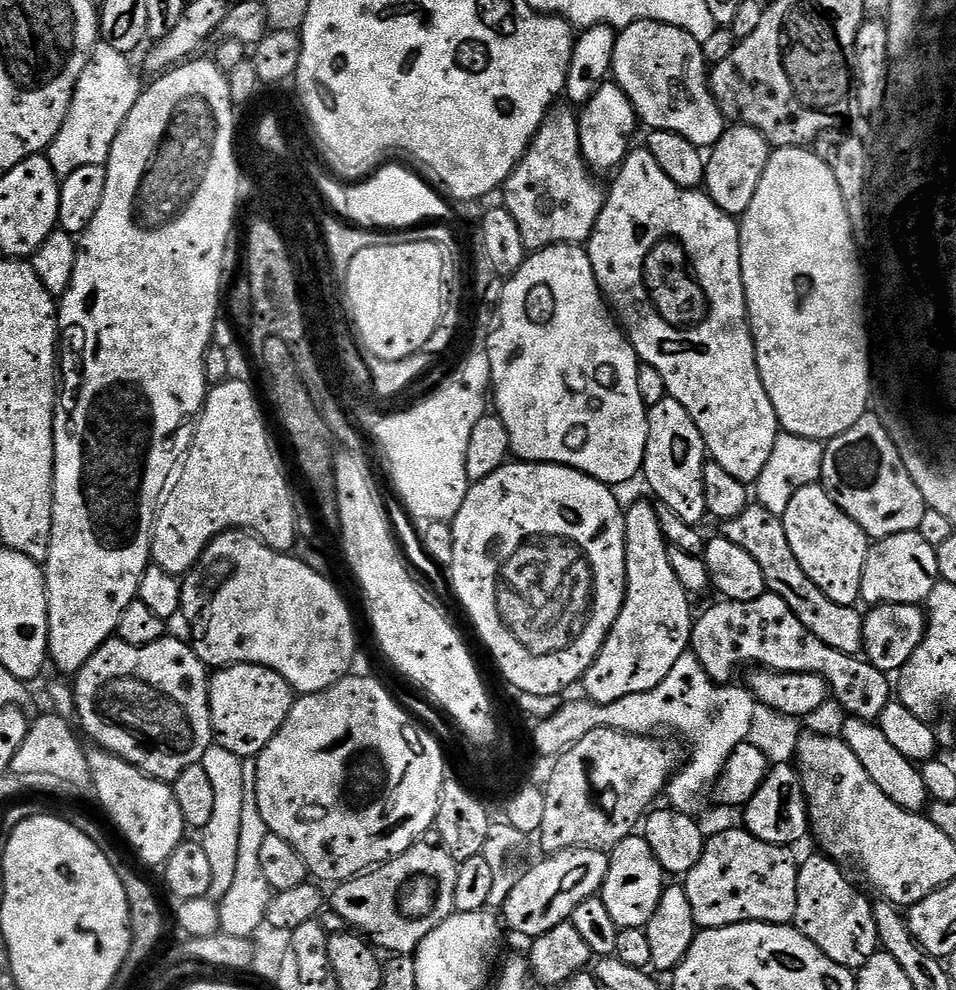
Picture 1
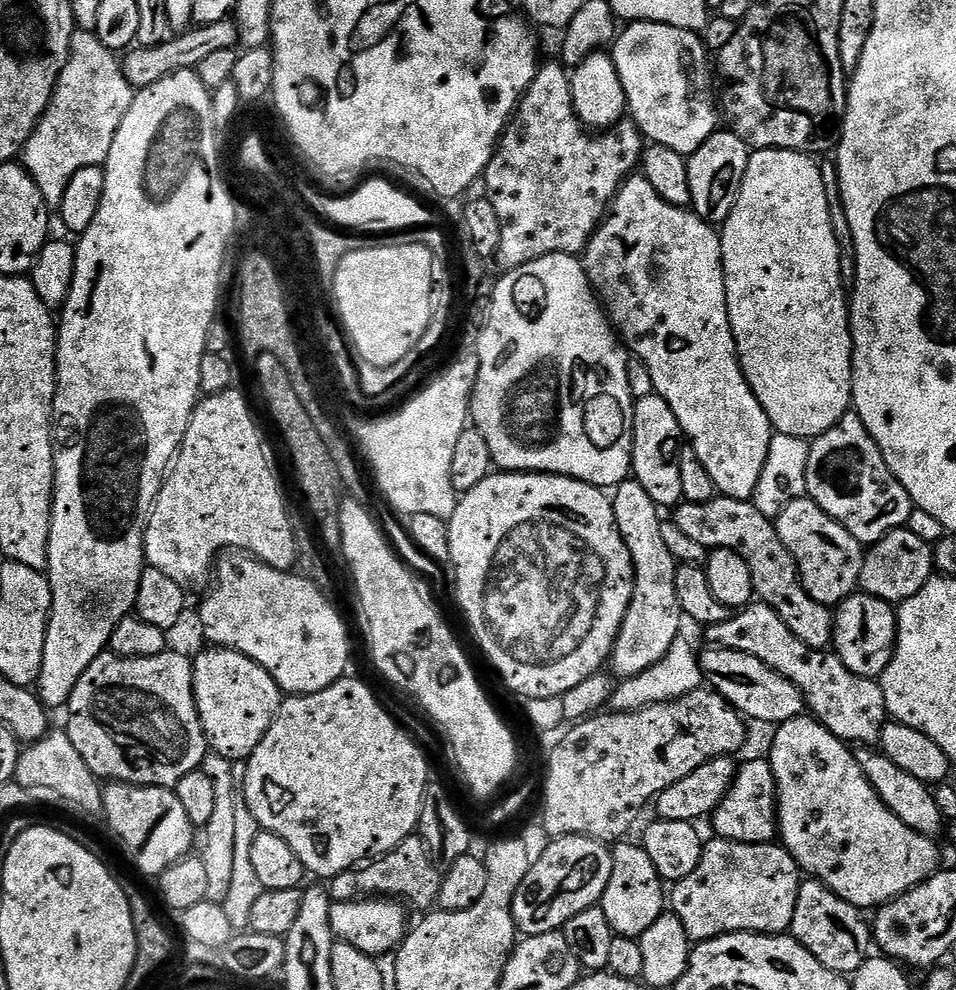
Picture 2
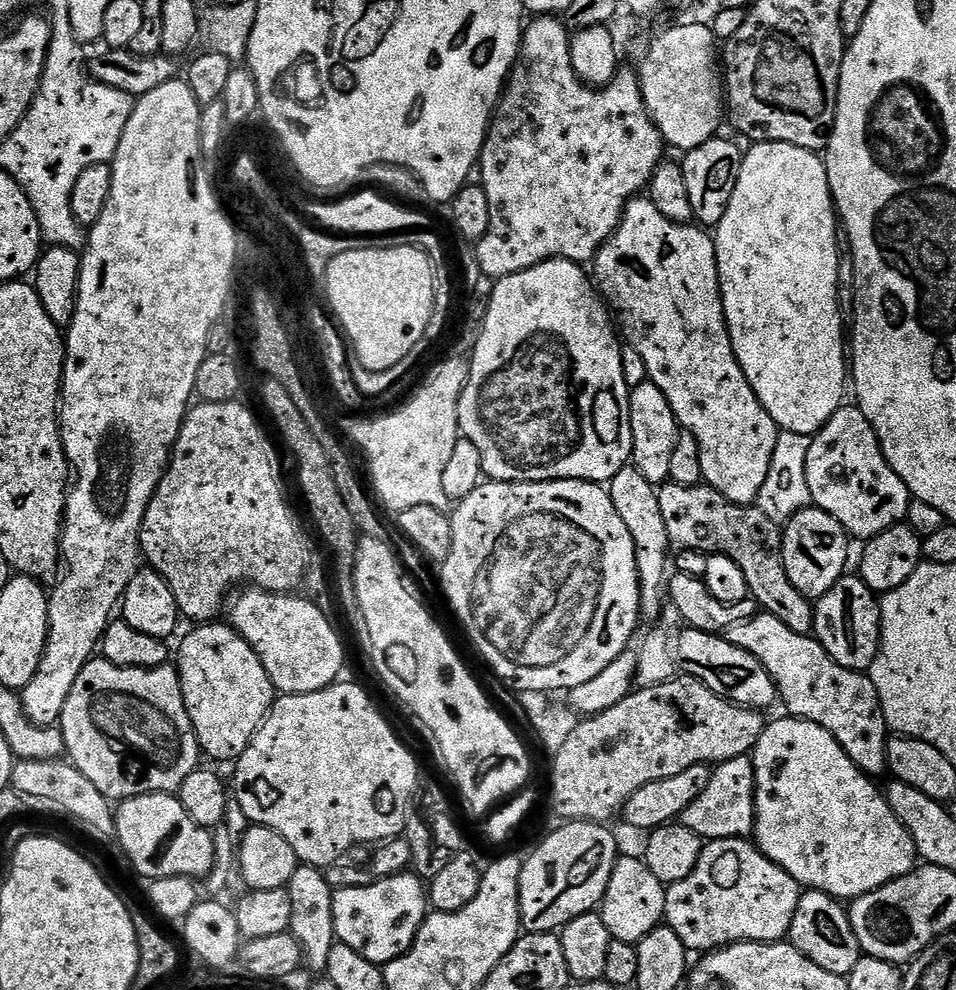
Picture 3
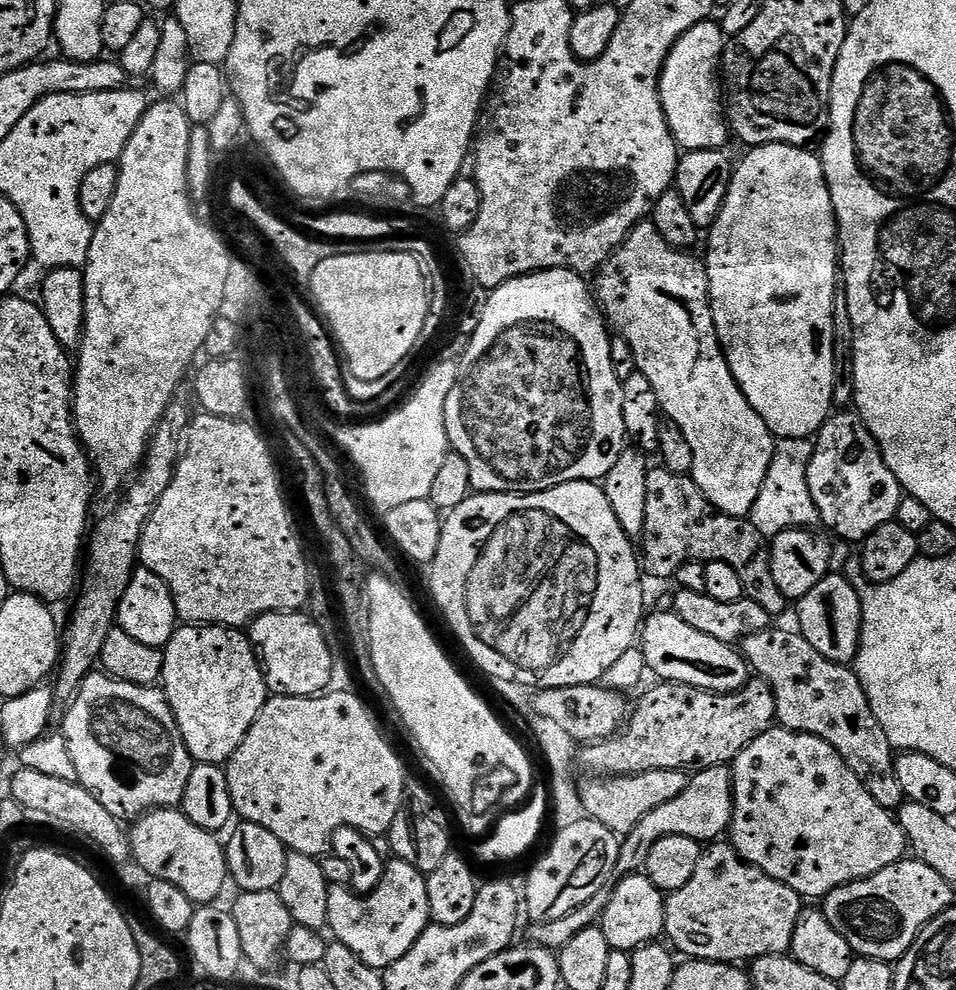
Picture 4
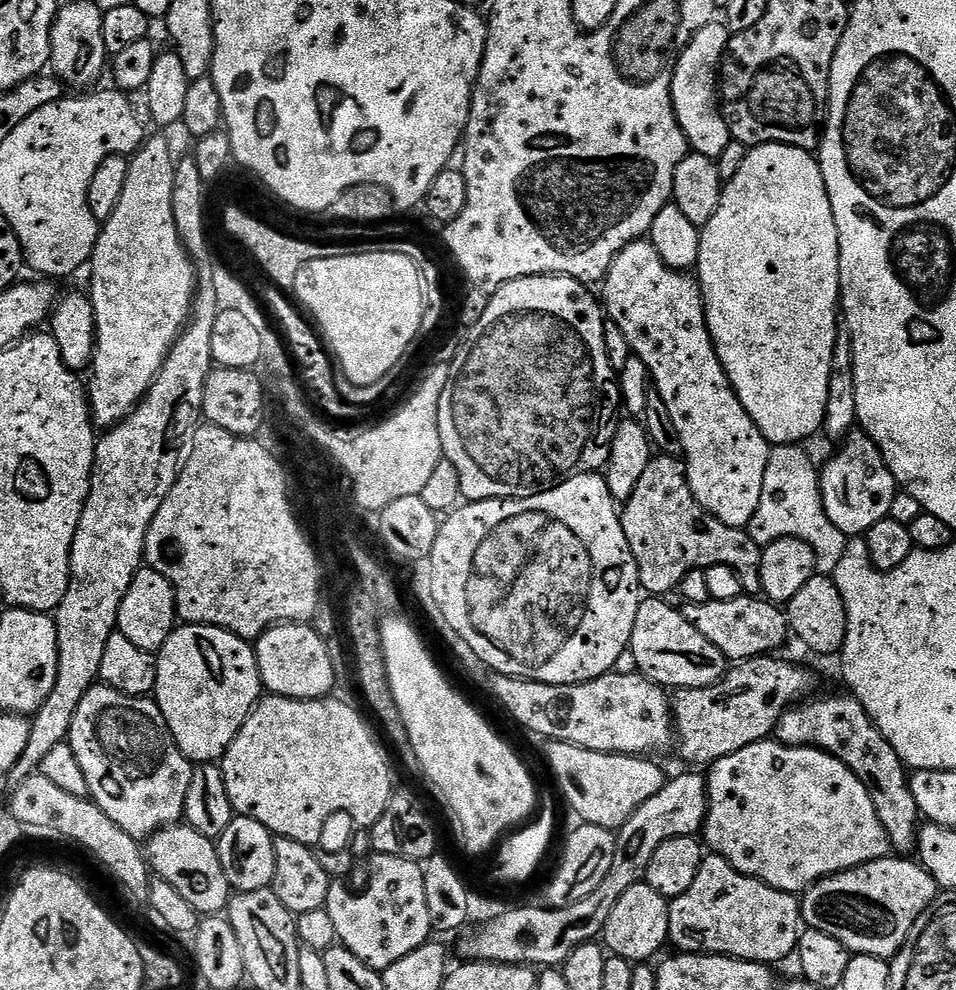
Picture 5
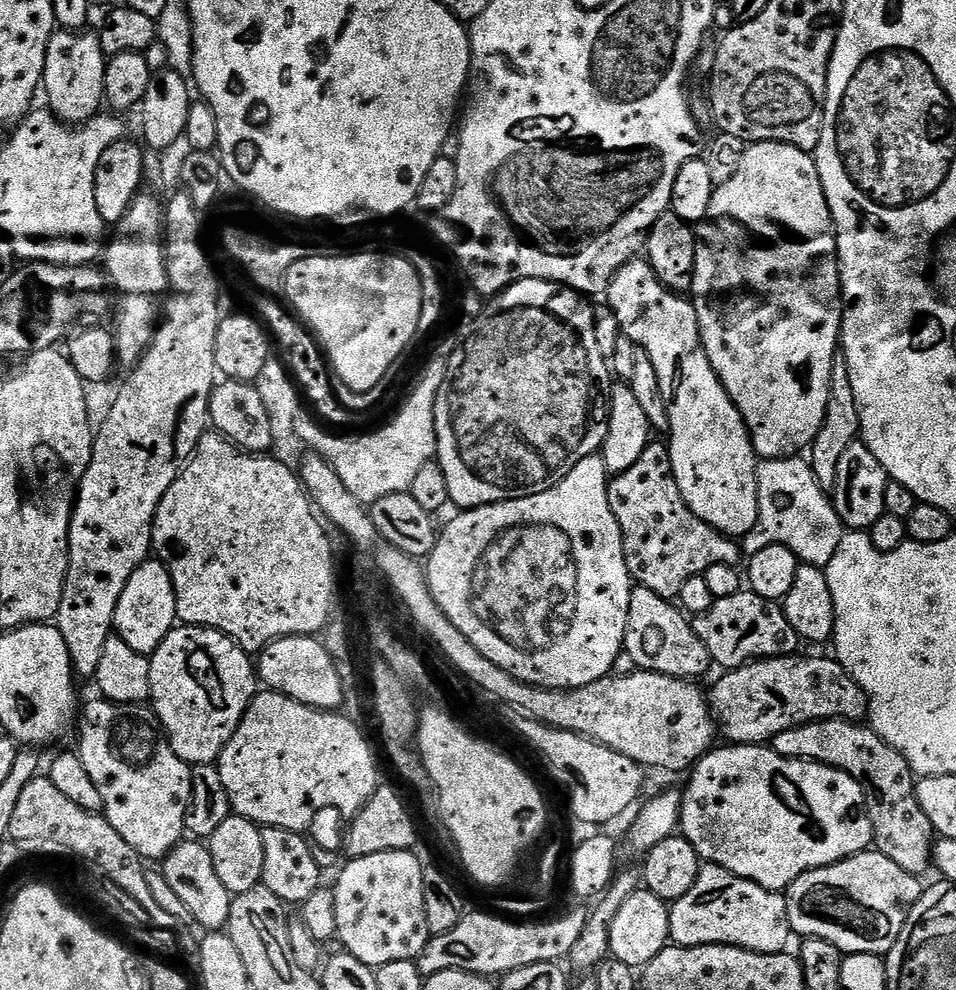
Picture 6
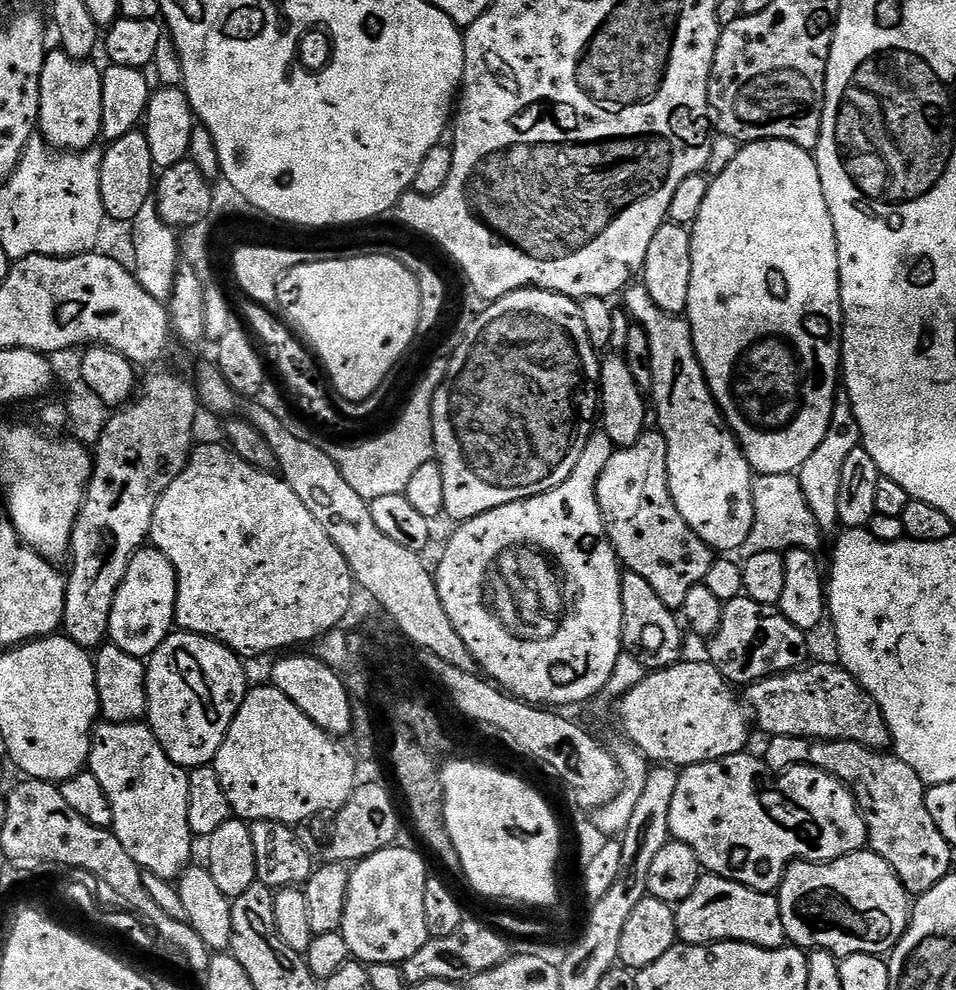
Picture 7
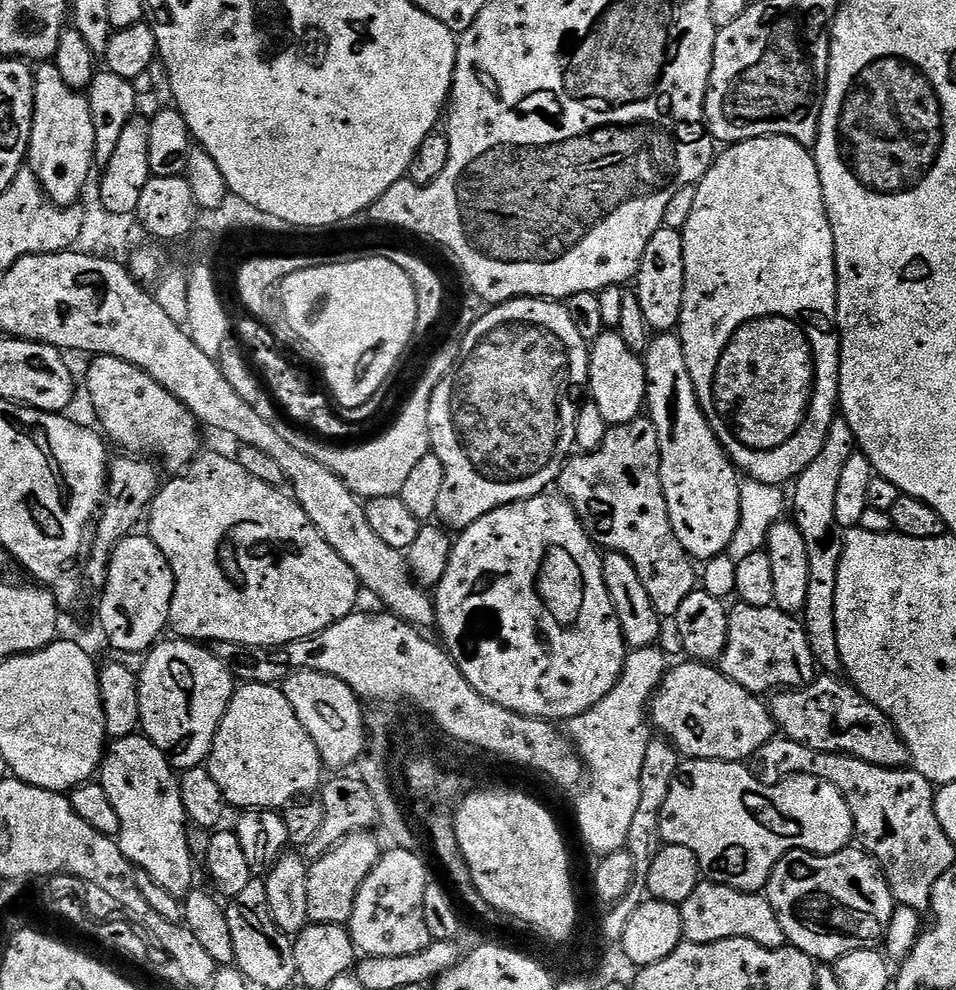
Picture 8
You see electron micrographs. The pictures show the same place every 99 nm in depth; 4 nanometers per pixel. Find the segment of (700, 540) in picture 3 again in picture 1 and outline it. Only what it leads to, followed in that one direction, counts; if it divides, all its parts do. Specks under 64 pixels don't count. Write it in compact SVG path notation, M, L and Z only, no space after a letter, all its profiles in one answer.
M752 502L737 516L723 521L722 535L734 542L734 546L746 550L746 554L750 554L750 558L754 558L754 562L762 566L767 591L782 598L782 602L790 606L794 618L798 618L798 622L802 622L802 626L806 626L806 630L810 630L814 638L826 642L826 646L847 656L861 655L864 647L864 620L861 613L856 613L857 609L847 604L830 602L830 598L826 598L826 594L822 594L822 590L818 590L818 586L810 582L802 566L798 566L798 558L794 558L790 544L786 542L786 530L781 517L770 514L770 510Z

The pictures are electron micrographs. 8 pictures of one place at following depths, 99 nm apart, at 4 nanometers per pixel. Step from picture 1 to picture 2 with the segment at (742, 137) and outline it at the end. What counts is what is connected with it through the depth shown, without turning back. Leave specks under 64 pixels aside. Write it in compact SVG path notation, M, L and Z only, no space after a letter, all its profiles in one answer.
M717 130L709 140L691 156L687 157L690 170L691 207L697 216L713 226L723 225L738 202L742 190L742 178L746 178L746 166L750 149L748 143L738 138L731 130Z

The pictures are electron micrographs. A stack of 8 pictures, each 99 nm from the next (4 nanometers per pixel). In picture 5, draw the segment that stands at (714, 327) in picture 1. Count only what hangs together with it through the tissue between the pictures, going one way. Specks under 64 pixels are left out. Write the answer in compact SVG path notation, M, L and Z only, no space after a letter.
M641 238L625 246L618 258L614 258L602 281L603 288L602 307L607 319L613 320L622 334L626 334L626 342L632 347L634 355L648 367L654 390L662 402L666 402L666 410L670 418L674 418L674 426L678 426L692 497L705 512L726 522L726 526L747 529L758 510L758 502L762 502L762 478L766 478L766 462L772 448L750 414L746 414L732 383L728 381L708 329L704 296L697 277L670 267L662 254L658 254L647 239Z

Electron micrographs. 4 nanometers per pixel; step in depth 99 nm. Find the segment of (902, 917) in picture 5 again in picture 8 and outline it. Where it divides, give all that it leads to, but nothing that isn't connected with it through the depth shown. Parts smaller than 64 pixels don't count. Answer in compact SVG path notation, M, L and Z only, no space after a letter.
M849 846L838 854L815 856L812 852L791 852L774 866L766 895L778 922L782 922L785 941L805 952L816 962L835 962L863 948L876 948L888 935L890 920L898 907L879 864L859 846Z

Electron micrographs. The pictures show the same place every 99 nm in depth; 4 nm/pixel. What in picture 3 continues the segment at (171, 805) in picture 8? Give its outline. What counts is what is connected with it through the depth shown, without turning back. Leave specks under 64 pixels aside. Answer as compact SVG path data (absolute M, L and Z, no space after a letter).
M103 658L89 660L82 670L82 674L78 674L78 682L74 682L74 690L70 690L70 698L66 698L66 706L62 710L62 718L58 727L64 735L64 751L67 759L78 770L82 770L82 774L86 774L86 778L90 778L90 782L94 782L94 786L98 786L98 790L102 790L102 794L107 800L113 802L123 802L135 796L145 796L155 792L179 793L182 782L186 782L188 775L196 771L202 760L200 744L196 740L194 726L190 722L190 714L186 714L186 702L182 698L180 673L171 663L164 664L160 668L123 668L122 666L114 666L109 660Z

